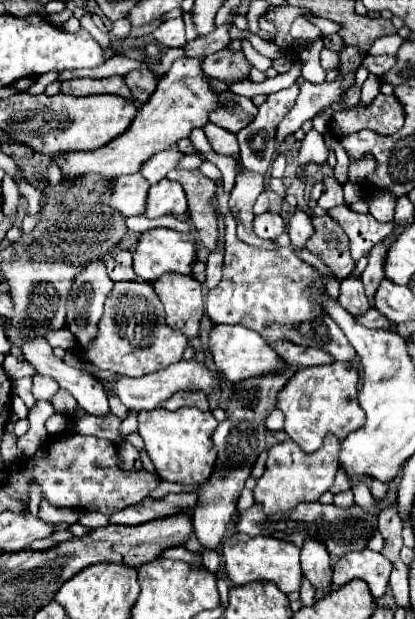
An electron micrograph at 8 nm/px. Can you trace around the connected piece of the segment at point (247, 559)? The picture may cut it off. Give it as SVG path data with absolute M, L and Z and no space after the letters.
M238 532L238 534L230 534L226 538L222 550L224 550L226 572L228 572L228 578L232 580L232 584L244 586L244 584L250 584L256 580L270 580L284 594L300 590L300 582L304 576L300 570L300 548L298 546L278 540L278 538L270 538L270 536L250 538L250 536Z

